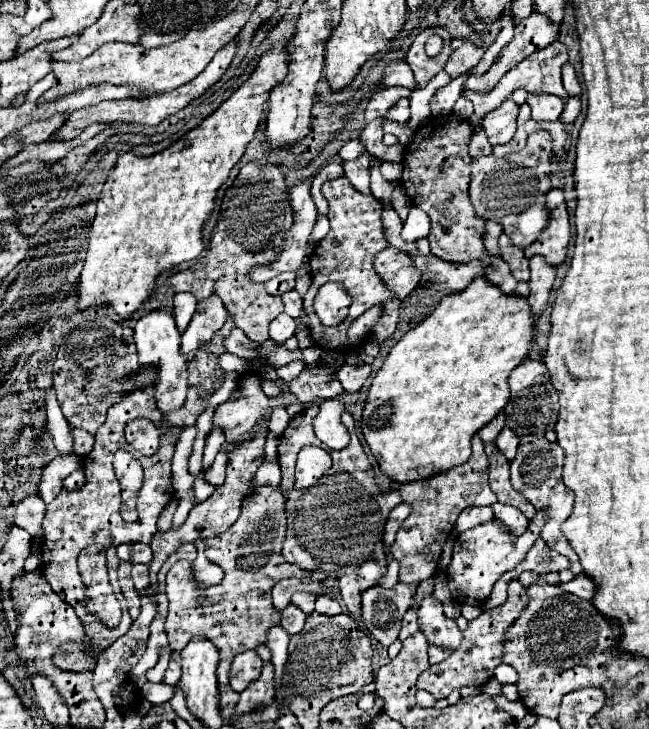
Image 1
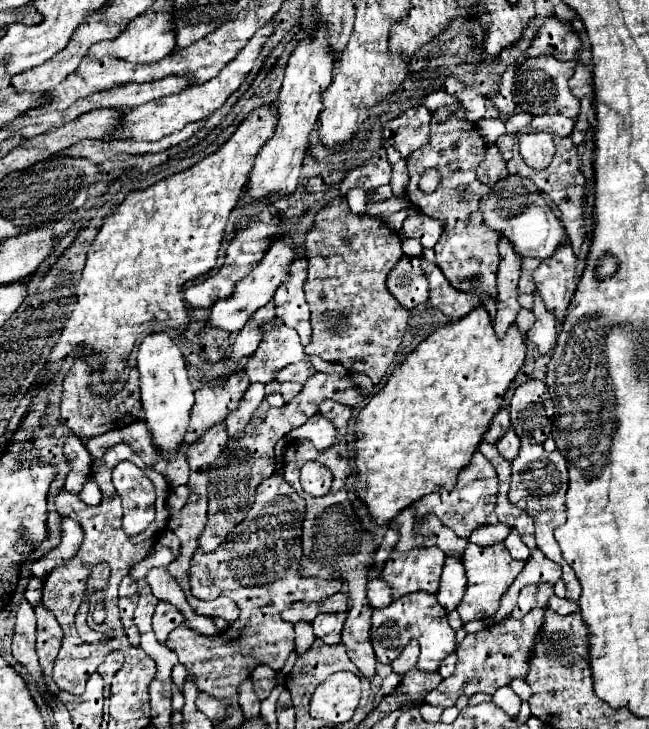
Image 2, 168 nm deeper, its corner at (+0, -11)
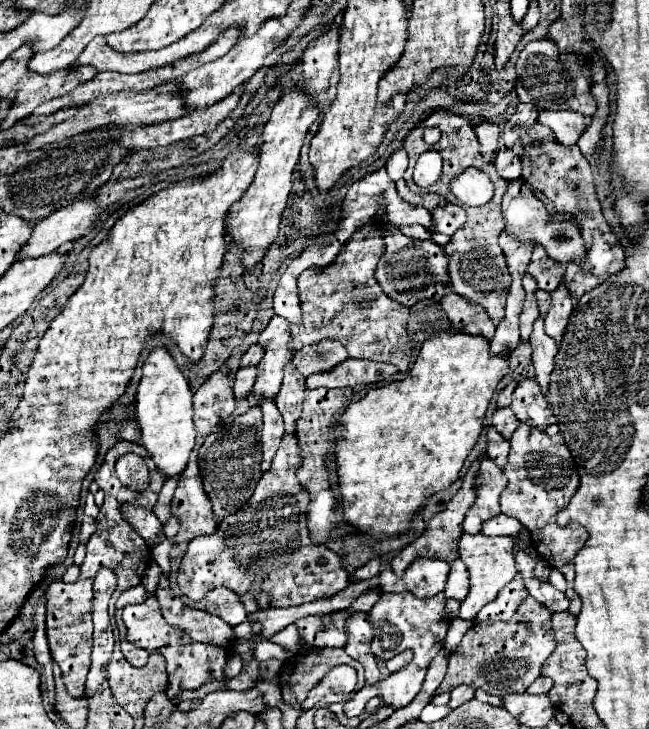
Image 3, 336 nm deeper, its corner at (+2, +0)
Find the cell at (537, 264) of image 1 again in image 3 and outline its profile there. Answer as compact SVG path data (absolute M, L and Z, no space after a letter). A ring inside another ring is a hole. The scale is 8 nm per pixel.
M539 317L533 325L531 333L531 347L533 347L533 365L535 365L535 379L541 385L541 391L547 395L549 387L549 373L553 371L553 357L557 353L557 343L549 337L543 329L543 317Z

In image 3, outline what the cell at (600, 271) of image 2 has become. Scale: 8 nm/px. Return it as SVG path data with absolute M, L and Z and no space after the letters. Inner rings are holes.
M539 122L526 129L525 136L532 141L541 141L544 145L541 145L539 149L530 145L525 147L525 153L521 157L521 169L523 169L521 177L523 177L523 181L529 183L535 191L541 191L555 205L557 213L571 215L575 219L575 223L579 225L581 237L585 241L585 249L587 249L585 263L577 265L575 261L571 261L567 265L567 271L565 271L565 277L563 277L569 293L577 301L583 293L595 289L607 277L611 277L613 273L617 273L625 267L623 247L621 247L619 239L615 237L615 233L609 229L609 223L605 221L605 217L601 213L601 203L595 195L591 165L585 159L585 155L577 149L577 145L571 145L571 147L561 145L551 129Z

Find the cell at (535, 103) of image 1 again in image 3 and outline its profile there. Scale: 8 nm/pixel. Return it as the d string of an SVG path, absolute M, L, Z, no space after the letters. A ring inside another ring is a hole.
M539 111L539 123L551 127L559 143L575 145L589 123L589 117L573 111Z

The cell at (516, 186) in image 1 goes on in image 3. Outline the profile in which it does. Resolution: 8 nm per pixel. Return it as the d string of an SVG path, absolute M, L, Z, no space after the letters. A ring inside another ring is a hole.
M517 179L507 185L501 209L503 209L503 219L505 219L505 233L511 239L533 241L537 245L543 245L543 249L547 251L547 255L553 261L559 261L559 263L575 261L581 265L585 247L583 247L583 239L581 239L577 225L571 221L553 221L553 217L545 209L545 203L541 199L537 199L533 189L529 189L529 185L525 185L525 181Z

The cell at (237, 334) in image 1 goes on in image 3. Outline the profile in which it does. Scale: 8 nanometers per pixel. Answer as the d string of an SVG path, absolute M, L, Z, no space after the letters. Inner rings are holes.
M321 341L317 345L305 347L301 351L297 351L293 355L293 363L297 367L297 371L307 377L311 373L319 373L319 371L327 371L331 367L335 367L337 363L345 361L349 355L345 351L345 347L337 341Z

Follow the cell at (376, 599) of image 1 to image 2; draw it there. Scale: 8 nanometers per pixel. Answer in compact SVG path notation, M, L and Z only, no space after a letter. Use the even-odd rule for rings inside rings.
M413 592L399 600L393 600L391 606L373 612L371 620L371 644L375 648L377 662L381 664L391 664L413 638L419 642L417 668L423 672L437 672L441 660L455 652L455 630L447 622L447 612L437 602L437 596L431 596L427 592Z

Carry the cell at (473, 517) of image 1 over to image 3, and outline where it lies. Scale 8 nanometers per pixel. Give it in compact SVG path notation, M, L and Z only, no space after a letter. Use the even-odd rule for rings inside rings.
M499 513L497 517L485 521L481 533L485 535L509 535L509 537L517 537L521 529L521 523L517 519L511 519L509 515Z

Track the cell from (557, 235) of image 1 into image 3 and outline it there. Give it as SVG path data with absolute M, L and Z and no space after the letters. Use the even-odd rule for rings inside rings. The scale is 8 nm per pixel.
M561 281L561 285L557 285L557 289L551 293L551 307L545 315L545 331L557 343L561 343L571 311L573 311L573 297L569 297L569 289L565 281Z

